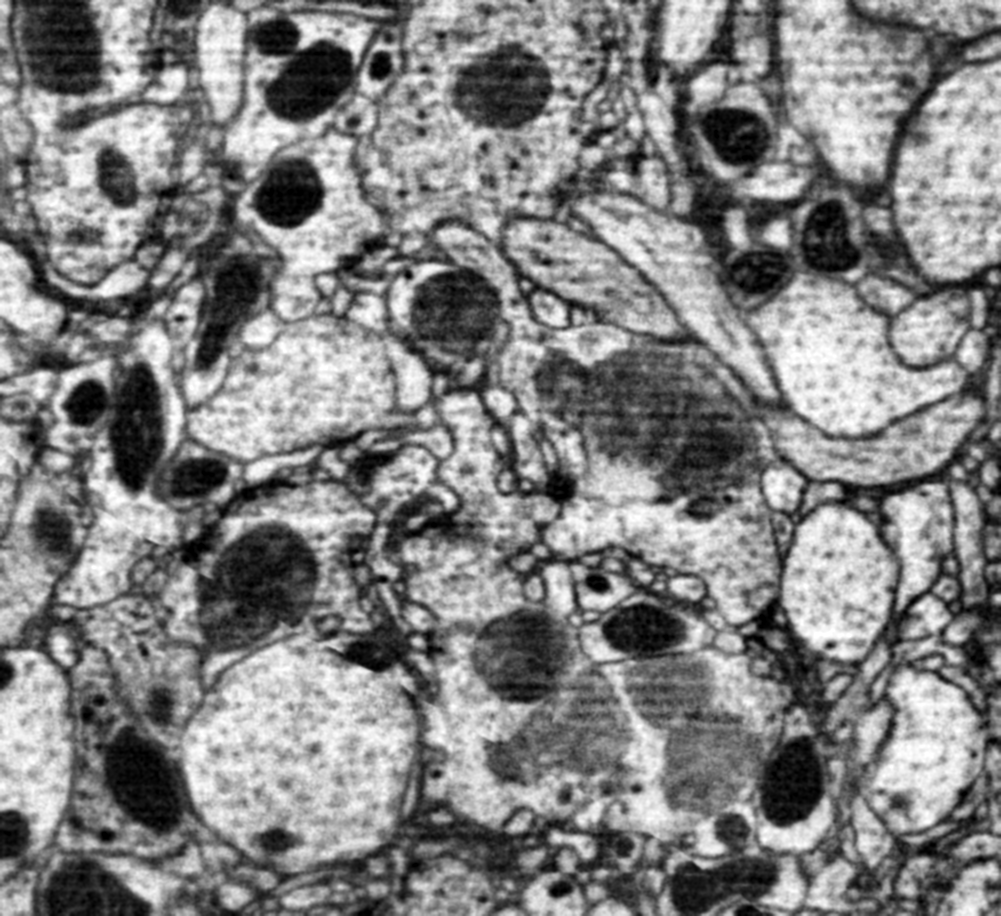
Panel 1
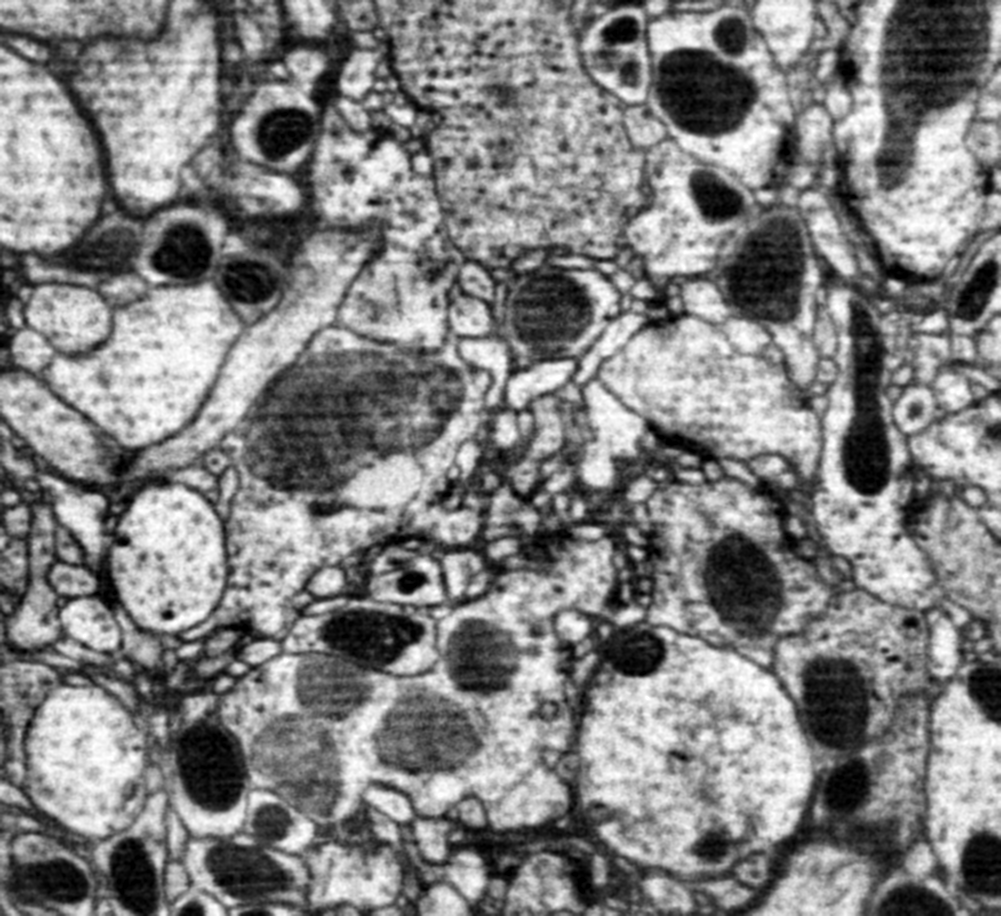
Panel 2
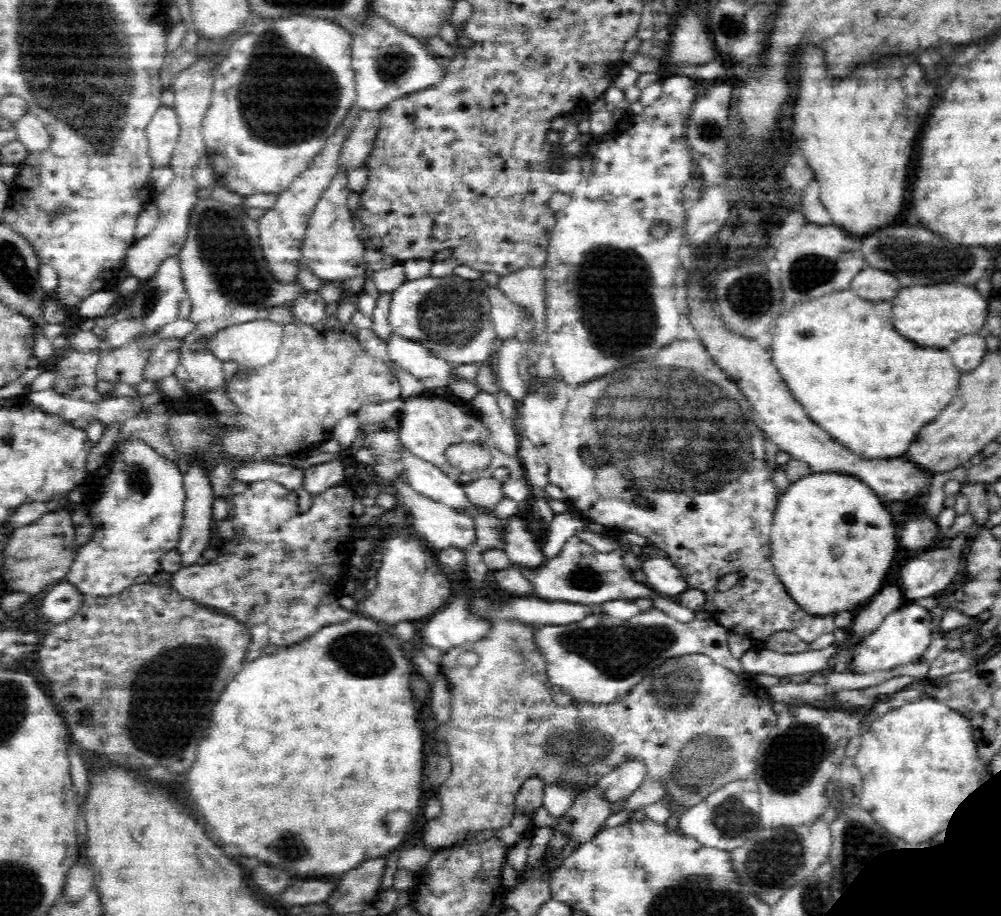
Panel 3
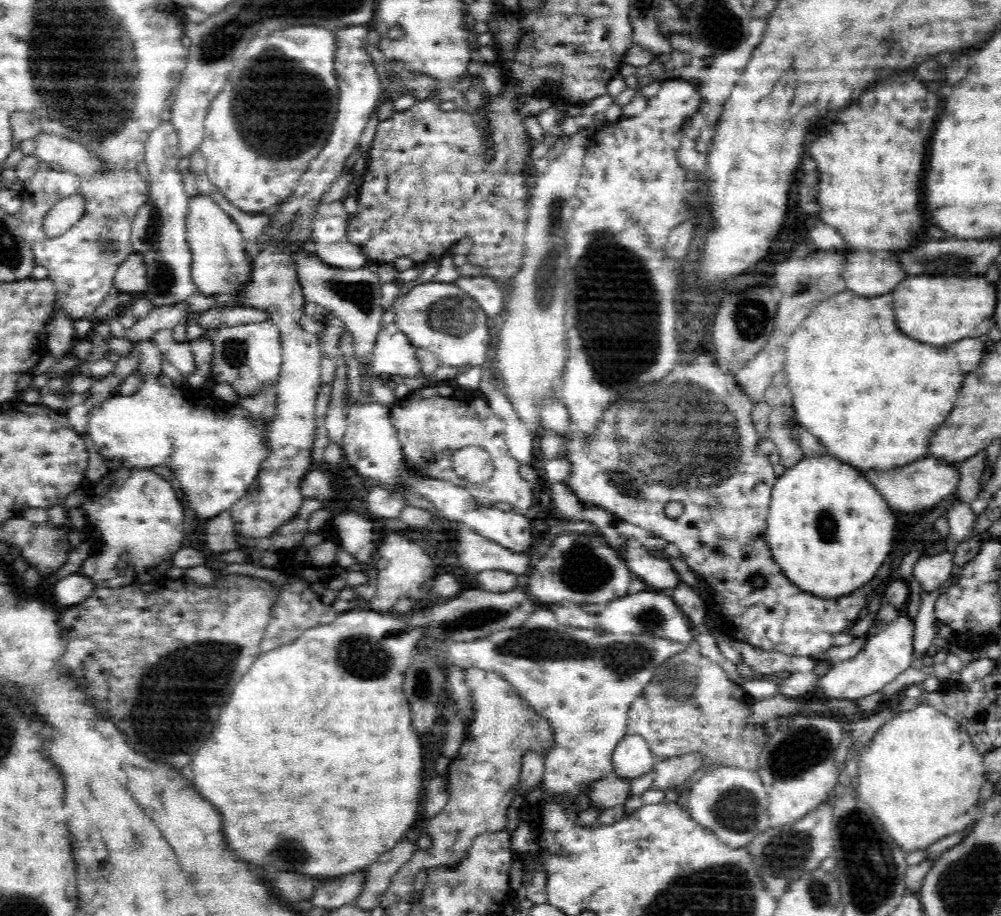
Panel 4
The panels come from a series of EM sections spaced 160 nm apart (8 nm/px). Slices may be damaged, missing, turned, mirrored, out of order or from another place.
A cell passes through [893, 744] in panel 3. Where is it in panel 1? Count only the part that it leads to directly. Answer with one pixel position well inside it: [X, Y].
[936, 746]

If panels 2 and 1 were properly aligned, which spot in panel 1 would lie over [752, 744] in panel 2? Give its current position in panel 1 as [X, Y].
[241, 740]

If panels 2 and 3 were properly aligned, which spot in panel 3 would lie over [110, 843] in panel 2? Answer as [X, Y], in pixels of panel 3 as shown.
[890, 843]

